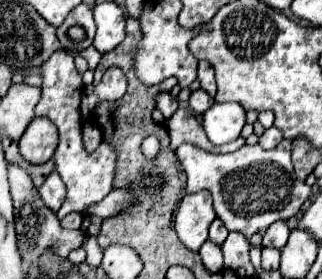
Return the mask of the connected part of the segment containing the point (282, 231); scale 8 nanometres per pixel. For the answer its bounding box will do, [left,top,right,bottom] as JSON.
[262,222,290,248]

